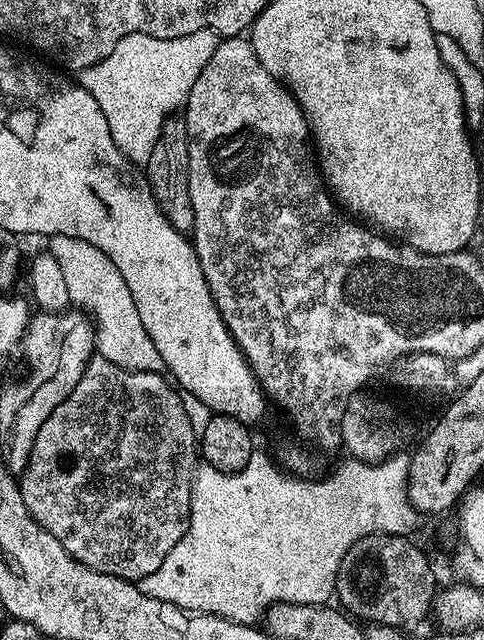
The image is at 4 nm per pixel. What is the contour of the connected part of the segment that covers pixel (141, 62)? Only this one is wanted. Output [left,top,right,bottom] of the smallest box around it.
[80,34,174,165]

